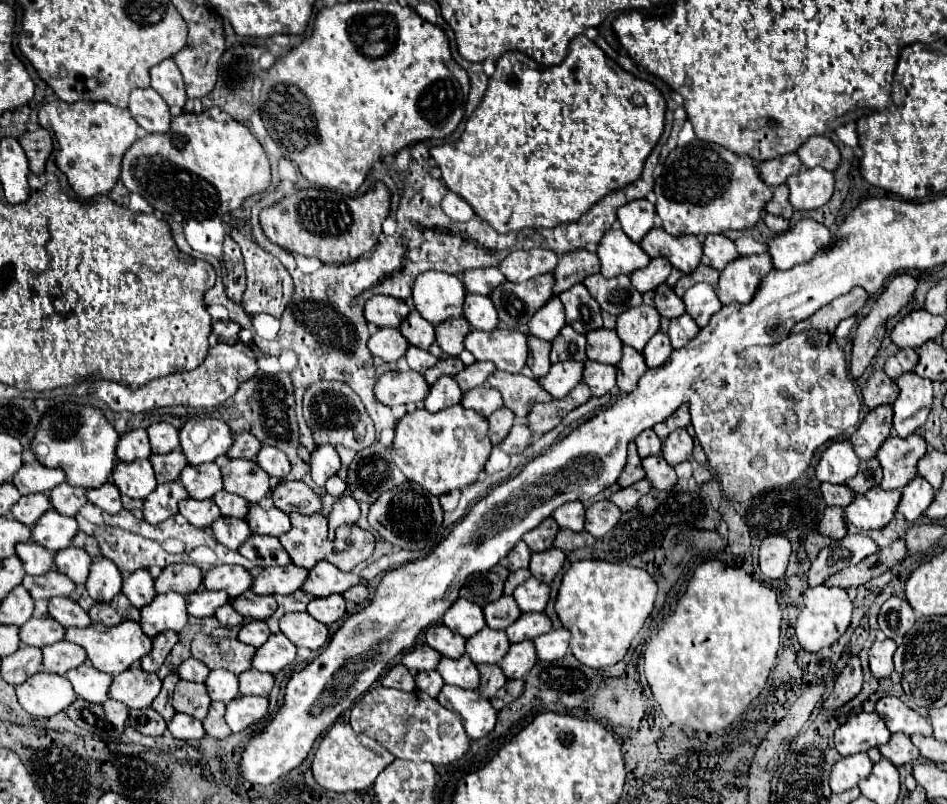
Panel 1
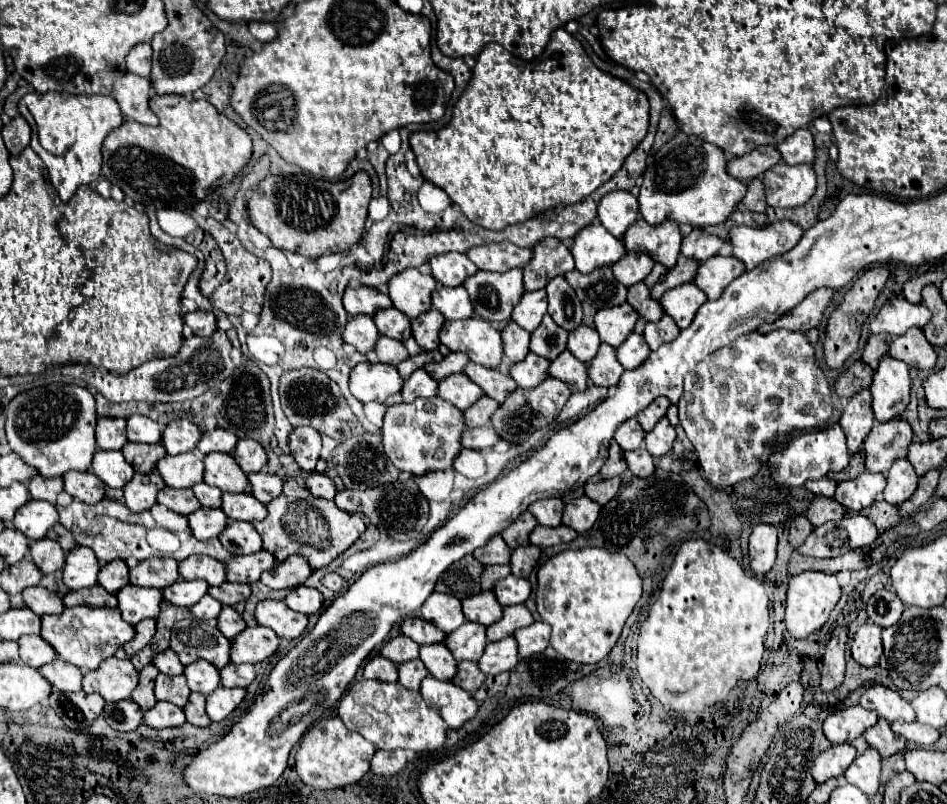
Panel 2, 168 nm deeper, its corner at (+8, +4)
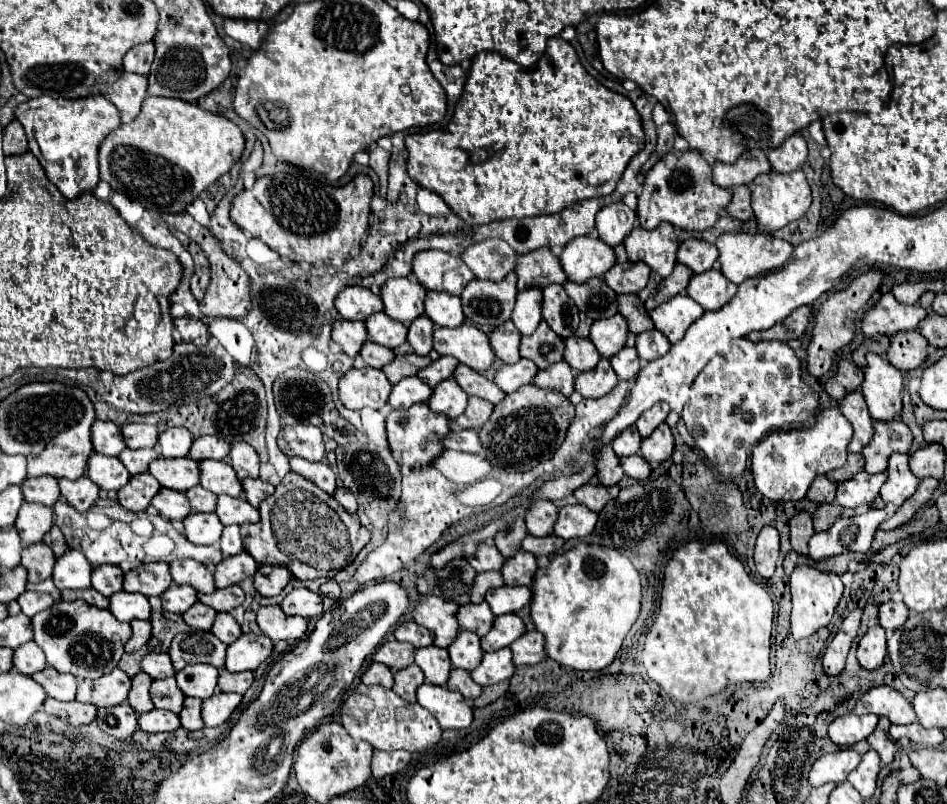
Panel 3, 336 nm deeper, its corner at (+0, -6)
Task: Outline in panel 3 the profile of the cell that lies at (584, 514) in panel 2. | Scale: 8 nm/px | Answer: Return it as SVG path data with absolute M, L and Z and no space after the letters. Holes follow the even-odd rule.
M567 505L559 509L559 519L555 523L555 535L563 539L587 537L595 531L597 513L589 511L585 505Z

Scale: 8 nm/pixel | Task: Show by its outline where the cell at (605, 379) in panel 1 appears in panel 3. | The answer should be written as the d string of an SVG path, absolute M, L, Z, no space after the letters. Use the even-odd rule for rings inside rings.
M559 361L553 367L539 371L535 377L535 385L543 389L557 389L569 397L573 393L573 379L575 371L565 361Z

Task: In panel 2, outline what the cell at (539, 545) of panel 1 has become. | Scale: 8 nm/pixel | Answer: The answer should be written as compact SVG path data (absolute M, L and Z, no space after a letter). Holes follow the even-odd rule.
M525 511L525 513L521 513L521 517L519 517L517 521L513 521L513 523L501 533L501 537L503 537L503 541L505 541L511 549L521 547L521 545L529 545L529 533L533 531L535 525L537 525L535 517L533 517L529 511Z

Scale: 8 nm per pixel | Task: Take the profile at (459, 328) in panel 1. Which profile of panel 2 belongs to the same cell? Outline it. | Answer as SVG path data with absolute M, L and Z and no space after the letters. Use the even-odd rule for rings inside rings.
M429 309L425 311L421 317L411 321L411 331L413 331L413 339L419 343L421 349L425 351L435 351L439 347L439 329L443 325L445 317L441 317L441 313L437 313L437 309Z

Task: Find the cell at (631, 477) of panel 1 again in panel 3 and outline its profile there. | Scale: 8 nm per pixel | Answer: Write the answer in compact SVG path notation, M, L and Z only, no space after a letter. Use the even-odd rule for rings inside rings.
M605 445L601 449L599 459L597 459L597 477L599 477L601 485L605 485L605 487L617 485L623 479L623 475L625 473L623 473L623 467L621 467L617 453L613 451L611 445Z

